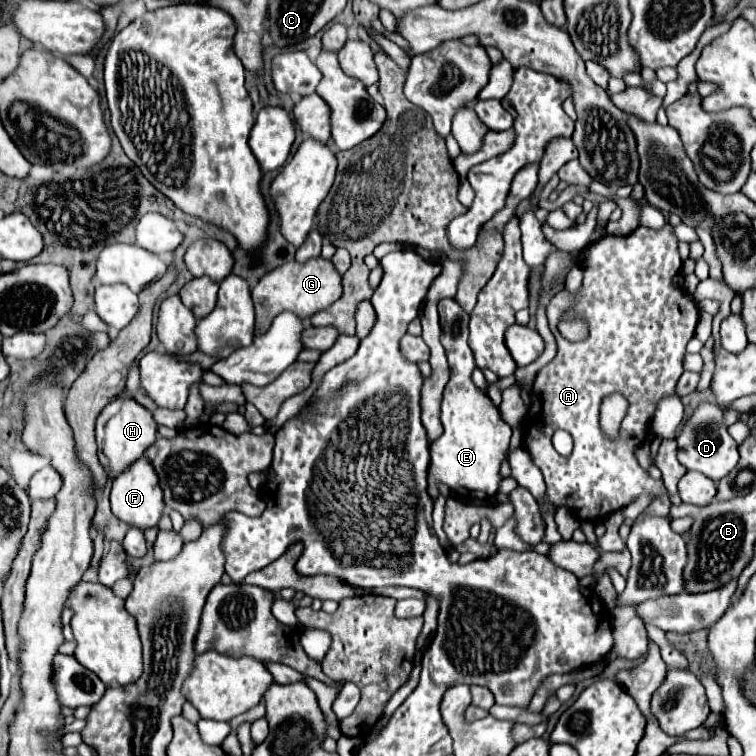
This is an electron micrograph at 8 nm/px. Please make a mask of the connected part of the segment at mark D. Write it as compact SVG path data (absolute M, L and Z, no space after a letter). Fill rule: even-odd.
M704 401L700 403L694 413L682 423L678 431L678 461L690 469L690 471L700 471L712 481L720 481L726 477L738 463L738 443L730 437L728 427L724 425L724 409L716 403Z

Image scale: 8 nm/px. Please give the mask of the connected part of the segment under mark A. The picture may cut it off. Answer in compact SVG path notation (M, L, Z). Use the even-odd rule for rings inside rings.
M666 223L662 229L638 227L634 233L626 237L606 235L600 241L592 243L582 251L584 257L584 281L578 291L578 315L588 323L588 337L572 343L564 339L558 331L560 317L576 307L576 297L568 291L558 293L548 305L548 323L550 331L556 337L558 353L556 357L538 371L534 387L532 387L532 403L528 409L528 417L532 419L532 427L528 429L528 439L524 447L532 455L532 461L540 467L546 481L546 495L554 507L570 507L582 521L602 521L612 511L628 507L642 493L658 499L666 493L662 481L652 479L636 461L634 449L644 443L648 435L648 423L654 417L658 399L666 395L674 395L674 387L684 371L682 359L686 343L694 337L694 329L698 323L698 309L694 299L672 283L672 277L680 273L682 259L678 255L678 239L674 235L674 227ZM610 393L622 393L630 409L626 419L620 425L620 437L616 441L608 441L598 425L600 403L602 397ZM556 429L564 429L574 439L574 451L568 457L556 453L550 443L550 437Z

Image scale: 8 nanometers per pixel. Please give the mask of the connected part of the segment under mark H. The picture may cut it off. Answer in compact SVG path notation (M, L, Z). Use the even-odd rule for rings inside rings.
M132 397L124 399L114 399L108 403L108 407L100 413L96 421L96 439L102 441L100 449L108 459L108 471L112 477L120 475L134 459L142 457L144 451L154 443L156 439L156 421L148 409L144 409L140 403L136 403Z

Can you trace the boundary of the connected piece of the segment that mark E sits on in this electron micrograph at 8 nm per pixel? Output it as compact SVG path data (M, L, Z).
M440 299L438 313L442 327L440 341L448 357L450 381L442 399L444 433L430 447L432 465L428 473L428 493L438 493L438 483L442 481L454 493L461 492L466 500L489 500L498 493L502 481L500 463L506 459L512 429L502 421L492 401L472 383L472 371L476 363L472 349L468 347L468 313L454 299Z

